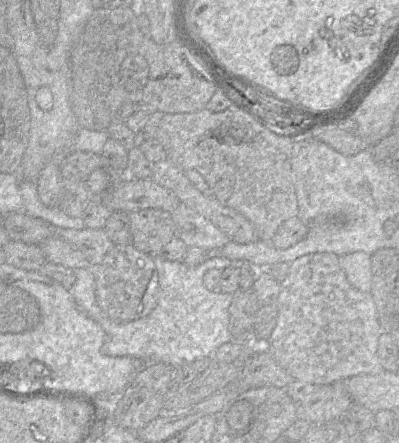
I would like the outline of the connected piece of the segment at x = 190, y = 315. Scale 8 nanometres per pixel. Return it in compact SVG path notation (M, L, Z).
M160 255L153 258L159 280L157 304L149 315L121 324L110 320L99 306L92 266L73 269L76 280L69 291L79 309L103 328L106 339L102 353L114 357L129 356L145 365L165 363L177 368L212 357L221 345L232 340L229 307L233 294L209 291L204 286L203 276L210 269L222 271L232 266L232 261L219 256L197 266L187 266L182 261L169 261Z

